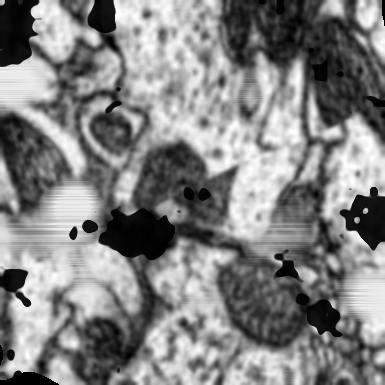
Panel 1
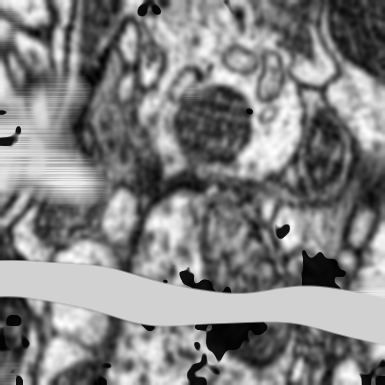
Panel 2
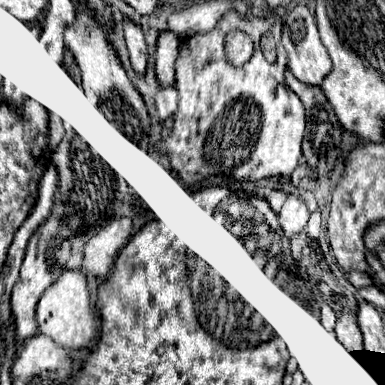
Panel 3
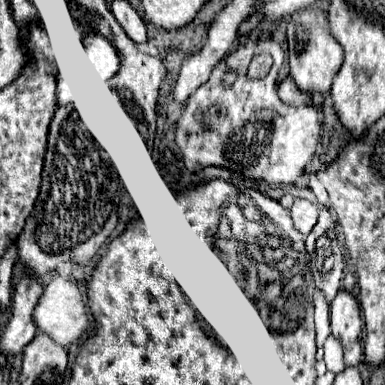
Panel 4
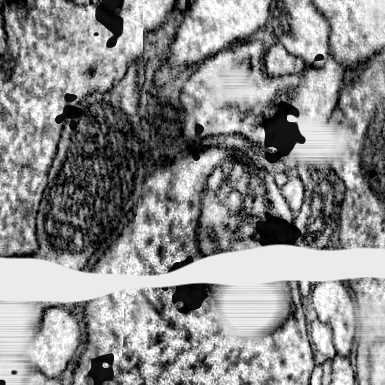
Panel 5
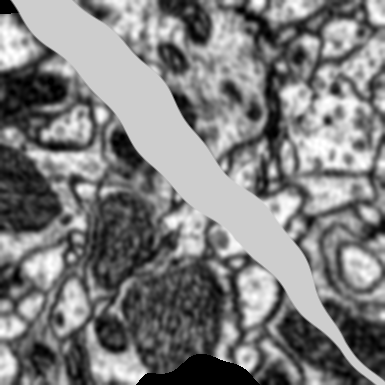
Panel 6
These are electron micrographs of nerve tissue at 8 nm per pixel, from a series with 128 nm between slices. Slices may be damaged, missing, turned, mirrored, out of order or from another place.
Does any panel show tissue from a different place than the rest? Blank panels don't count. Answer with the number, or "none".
6

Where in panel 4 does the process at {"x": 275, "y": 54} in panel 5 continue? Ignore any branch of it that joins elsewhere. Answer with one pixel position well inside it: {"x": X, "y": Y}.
{"x": 288, "y": 92}

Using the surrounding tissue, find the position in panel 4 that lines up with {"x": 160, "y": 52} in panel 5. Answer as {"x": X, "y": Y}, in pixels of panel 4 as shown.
{"x": 169, "y": 80}

